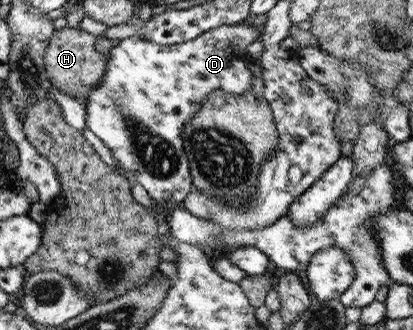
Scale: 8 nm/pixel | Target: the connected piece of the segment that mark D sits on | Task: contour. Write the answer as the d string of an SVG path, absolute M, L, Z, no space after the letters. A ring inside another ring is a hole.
M244 20L208 29L192 40L176 44L154 44L135 35L120 39L116 46L110 47L108 64L100 82L86 93L82 102L85 127L102 140L118 168L132 174L154 202L179 203L193 188L183 149L182 129L201 108L207 94L222 90L236 96L251 89L252 73L248 69L251 60L246 55L246 46L259 40L260 35L249 20Z

